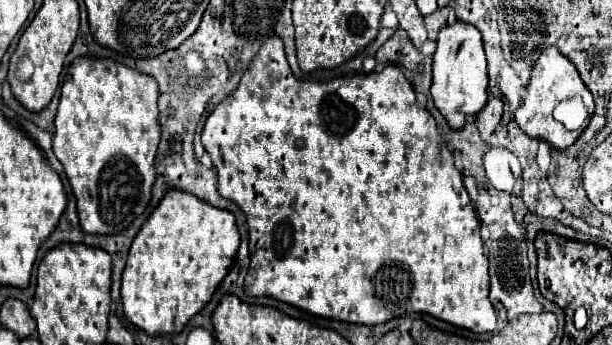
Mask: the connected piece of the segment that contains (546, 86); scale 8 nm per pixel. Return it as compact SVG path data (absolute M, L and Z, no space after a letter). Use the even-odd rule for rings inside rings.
M547 47L541 57L537 59L537 63L533 65L533 73L531 73L531 81L527 85L527 95L523 97L523 103L519 105L519 109L515 111L515 121L517 125L529 135L529 137L539 137L543 141L547 141L553 149L567 149L575 143L575 139L581 135L579 131L567 131L559 121L553 119L553 109L559 101L567 99L567 97L575 97L581 95L585 101L585 107L589 113L593 113L593 95L591 91L585 87L585 83L581 81L575 65L571 61L567 61L557 47Z

